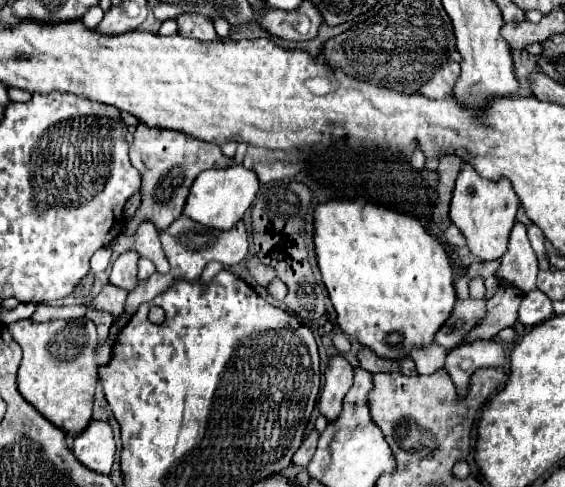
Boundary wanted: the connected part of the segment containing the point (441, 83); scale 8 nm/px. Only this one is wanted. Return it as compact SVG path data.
M448 61L444 67L440 67L432 75L432 79L428 83L424 83L420 87L420 93L424 93L430 99L444 99L444 97L452 95L458 73L460 73L460 65L456 61Z

